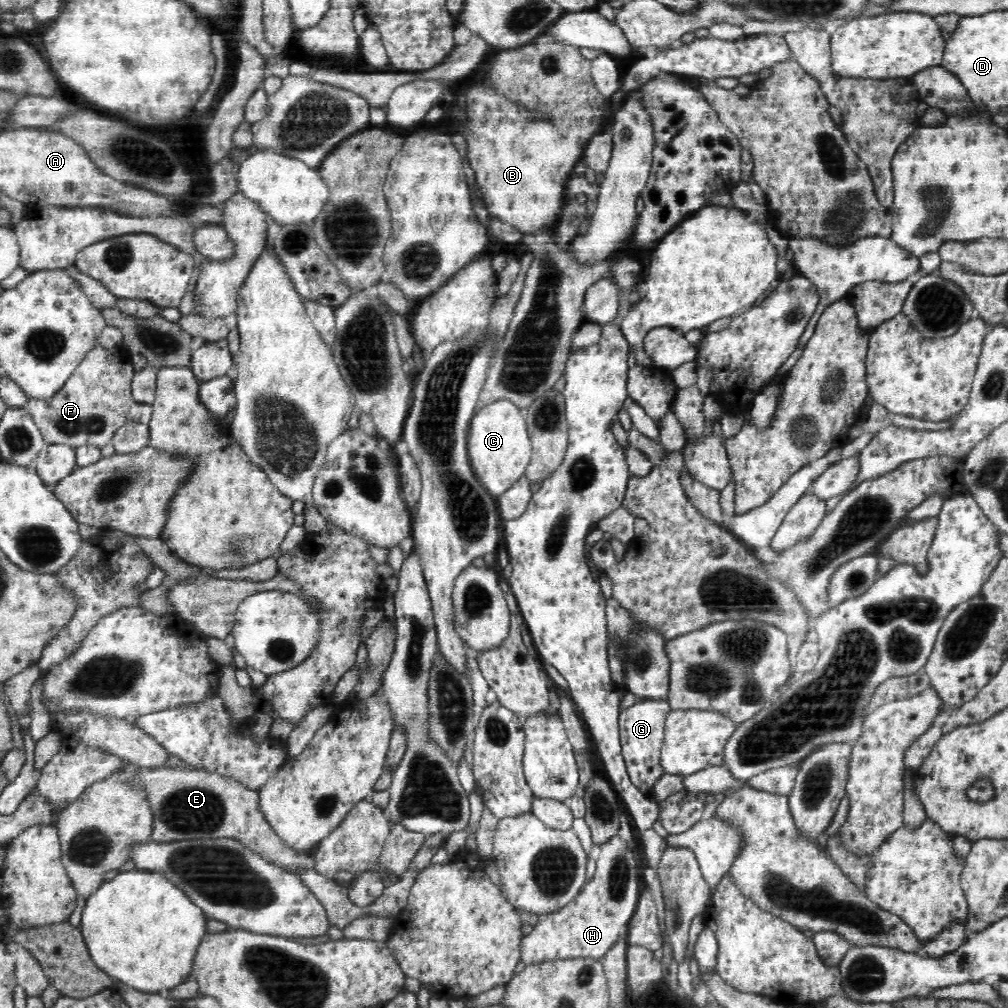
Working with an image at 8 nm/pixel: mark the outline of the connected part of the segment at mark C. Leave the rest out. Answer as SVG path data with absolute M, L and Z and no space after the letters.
M506 399L478 408L469 430L469 456L474 475L491 495L504 494L525 476L533 454L533 444L520 407Z

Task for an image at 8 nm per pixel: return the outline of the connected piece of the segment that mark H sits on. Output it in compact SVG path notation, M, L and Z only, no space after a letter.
M614 835L597 848L599 857L589 885L582 888L574 902L556 913L548 913L546 920L538 922L534 930L520 940L520 962L533 965L555 959L602 958L610 948L627 937L630 921L640 900L640 882L643 874L636 870L640 858L636 858Z

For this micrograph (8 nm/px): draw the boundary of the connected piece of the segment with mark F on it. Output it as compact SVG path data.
M119 343L106 348L96 345L74 369L72 376L56 396L48 401L29 398L28 411L41 430L47 445L66 444L70 447L111 444L114 433L128 420L127 414L135 403L131 394L134 365L131 352Z

